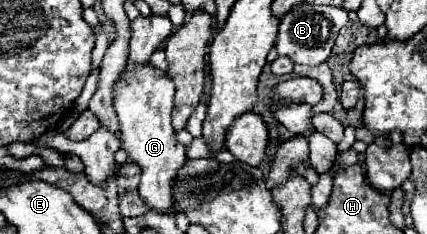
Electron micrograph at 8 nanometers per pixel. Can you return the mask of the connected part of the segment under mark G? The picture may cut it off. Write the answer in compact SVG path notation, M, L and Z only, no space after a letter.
M150 64L124 70L114 86L114 110L120 124L120 148L128 154L128 160L138 164L142 170L138 196L150 210L160 214L168 214L172 210L176 174L188 160L186 148L178 144L170 124L172 106L174 84L170 84L162 70L156 70Z

